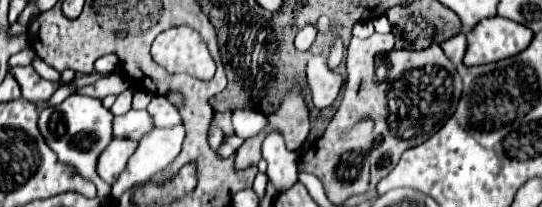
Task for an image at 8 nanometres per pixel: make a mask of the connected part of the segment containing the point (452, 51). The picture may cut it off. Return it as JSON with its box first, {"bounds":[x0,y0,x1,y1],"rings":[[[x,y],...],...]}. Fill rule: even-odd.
{"bounds":[440,33,466,65],"rings":[[[458,33],[458,35],[442,41],[440,47],[442,47],[442,51],[446,53],[446,57],[448,57],[452,63],[458,65],[458,63],[462,63],[462,57],[464,57],[464,53],[466,53],[466,35],[464,35],[464,33]]]}

